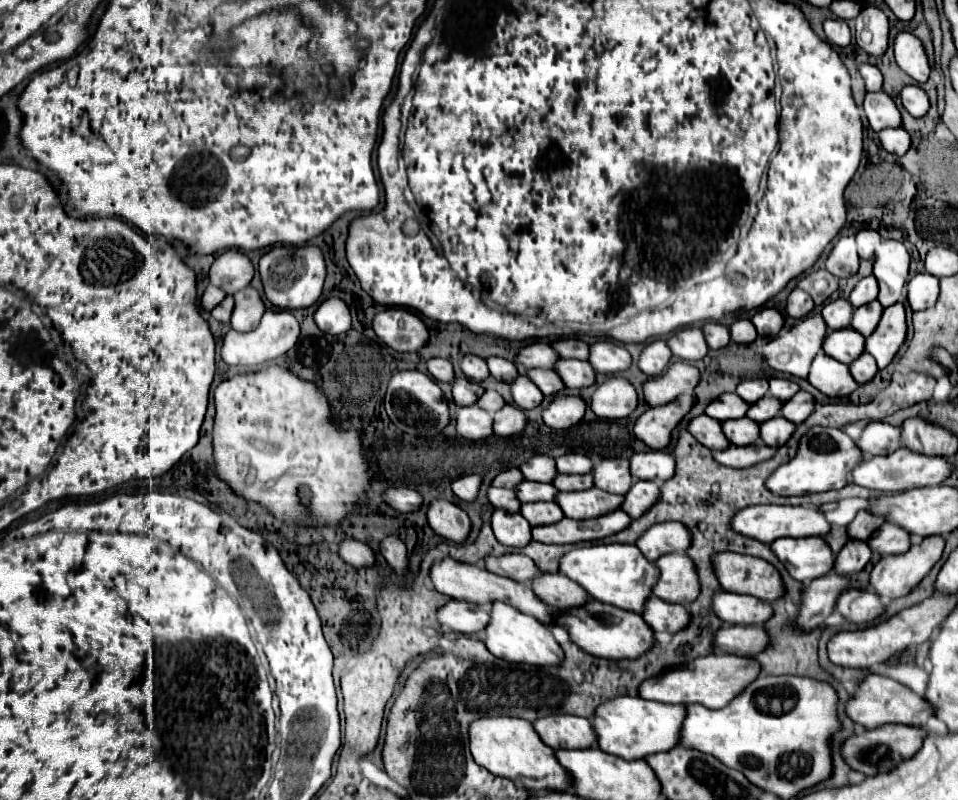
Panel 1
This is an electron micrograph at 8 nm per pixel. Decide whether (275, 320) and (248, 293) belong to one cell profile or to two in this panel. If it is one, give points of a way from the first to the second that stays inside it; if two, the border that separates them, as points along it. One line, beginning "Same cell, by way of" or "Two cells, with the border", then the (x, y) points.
Two cells, with the border (228, 329), (238, 331), (239, 333), (248, 333), (249, 331), (256, 329), (259, 326), (261, 317), (265, 314), (266, 309)

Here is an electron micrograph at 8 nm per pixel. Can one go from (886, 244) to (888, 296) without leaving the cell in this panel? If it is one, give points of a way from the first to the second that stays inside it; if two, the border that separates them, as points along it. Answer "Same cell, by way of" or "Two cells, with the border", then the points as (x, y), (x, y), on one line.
Same cell, by way of (894, 297)

